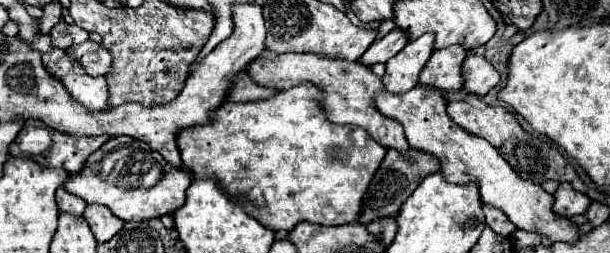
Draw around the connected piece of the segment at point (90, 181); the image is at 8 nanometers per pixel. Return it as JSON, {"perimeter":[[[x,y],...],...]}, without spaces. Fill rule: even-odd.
{"perimeter":[[[117,136],[109,138],[107,144],[99,150],[95,150],[83,170],[79,170],[75,176],[69,176],[63,188],[79,198],[83,198],[87,204],[101,204],[107,206],[117,218],[125,222],[139,222],[139,220],[151,220],[161,218],[163,214],[175,212],[185,204],[185,192],[191,184],[191,174],[187,170],[179,170],[169,166],[159,152],[145,150],[147,144],[129,138],[129,136]],[[113,184],[155,184],[151,188],[119,188]]]}

